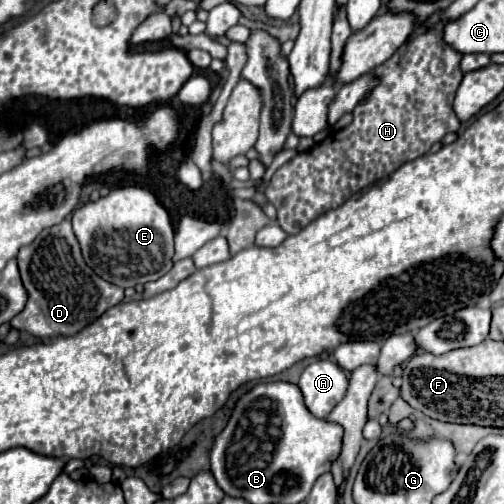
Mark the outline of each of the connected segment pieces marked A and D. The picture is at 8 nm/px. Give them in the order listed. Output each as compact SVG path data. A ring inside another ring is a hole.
M316 361L308 365L298 383L304 403L314 417L324 419L346 395L348 377L332 361Z
M68 217L58 225L46 227L30 245L22 247L16 261L28 301L10 325L36 337L74 335L124 299L122 287L104 281L84 263Z

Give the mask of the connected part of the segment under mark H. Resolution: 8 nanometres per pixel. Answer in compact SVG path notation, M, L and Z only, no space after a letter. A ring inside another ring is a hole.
M446 21L426 29L426 27L416 27L410 35L410 39L382 65L370 71L372 77L378 79L378 85L368 91L368 95L356 105L354 121L344 127L342 131L332 131L322 143L314 145L310 151L298 153L292 161L282 165L270 179L270 185L266 187L266 197L268 201L276 207L278 215L276 221L278 225L288 233L296 235L302 231L308 223L318 219L322 213L340 207L344 201L348 201L354 193L362 191L364 187L386 179L390 173L394 173L400 165L414 161L422 157L436 141L440 141L446 133L456 133L460 129L460 121L456 113L452 111L452 101L454 93L462 81L462 71L458 67L458 59L462 55L454 51L452 47L446 47L442 43L442 27ZM440 59L444 63L442 75L432 75L430 73L430 61Z

